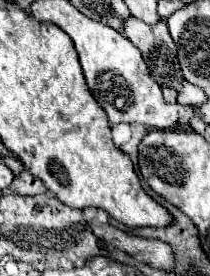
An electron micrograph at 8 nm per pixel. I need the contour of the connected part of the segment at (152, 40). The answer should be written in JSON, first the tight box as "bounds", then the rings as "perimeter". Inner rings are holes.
{"bounds":[123,17,183,93],"perimeter":[[[131,17],[123,27],[123,33],[135,47],[141,49],[143,59],[161,87],[171,87],[177,93],[183,89],[183,73],[177,61],[177,47],[169,35],[167,23],[159,21],[155,27]]]}

